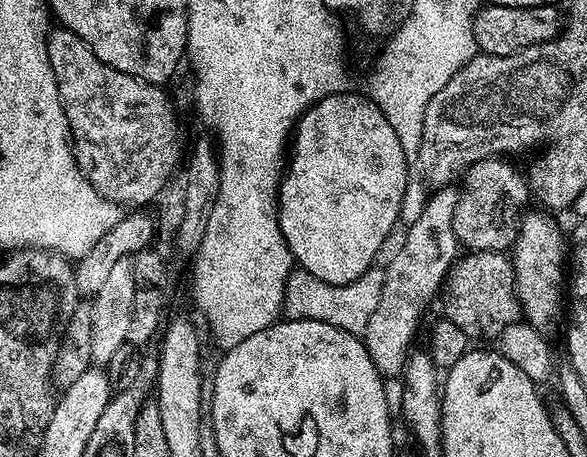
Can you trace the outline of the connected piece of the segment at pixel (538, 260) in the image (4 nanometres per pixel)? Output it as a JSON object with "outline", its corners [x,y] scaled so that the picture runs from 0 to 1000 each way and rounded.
{"outline":[[[899,462],[888,473],[886,499],[879,503],[879,534],[869,547],[869,569],[879,604],[879,652],[886,656],[891,700],[911,720],[935,724],[957,702],[954,648],[959,652],[964,641],[964,536],[954,530],[954,501],[934,477],[939,473],[932,464],[918,464]]]}

